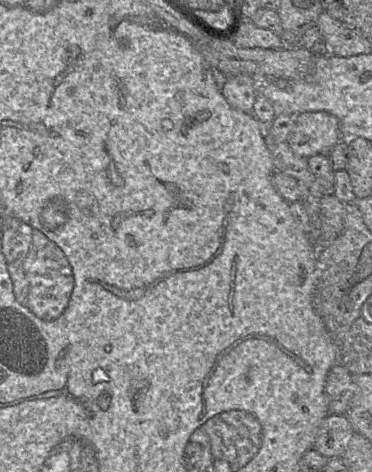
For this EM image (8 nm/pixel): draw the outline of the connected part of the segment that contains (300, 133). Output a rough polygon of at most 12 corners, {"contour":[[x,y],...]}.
{"contour":[[324,111],[295,116],[287,143],[296,155],[327,154],[342,139]]}

